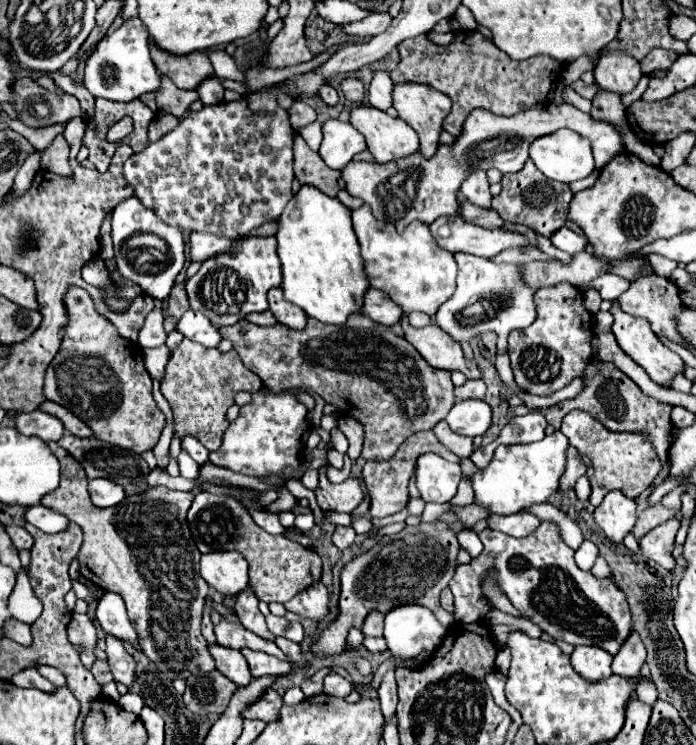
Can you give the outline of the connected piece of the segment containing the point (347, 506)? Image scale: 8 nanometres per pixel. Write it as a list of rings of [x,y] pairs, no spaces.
[[[325,466],[319,470],[319,486],[315,490],[315,496],[323,512],[335,510],[335,512],[345,512],[345,514],[353,512],[363,500],[361,486],[353,476],[341,484],[331,484],[325,476]]]

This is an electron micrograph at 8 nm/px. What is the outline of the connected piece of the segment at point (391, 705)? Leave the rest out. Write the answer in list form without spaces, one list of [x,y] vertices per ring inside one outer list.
[[[387,670],[387,674],[381,680],[381,686],[377,688],[383,716],[393,716],[395,706],[397,706],[397,684],[395,684],[395,674],[393,672],[395,670]]]

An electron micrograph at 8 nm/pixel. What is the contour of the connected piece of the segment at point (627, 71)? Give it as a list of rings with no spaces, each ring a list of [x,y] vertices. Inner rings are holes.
[[[603,52],[595,64],[595,82],[609,92],[627,94],[643,76],[639,62],[627,52]]]

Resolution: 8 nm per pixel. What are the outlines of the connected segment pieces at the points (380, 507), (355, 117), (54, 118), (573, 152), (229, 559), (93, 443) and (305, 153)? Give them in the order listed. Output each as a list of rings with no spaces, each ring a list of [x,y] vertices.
[[[427,430],[427,432],[417,432],[417,434],[409,436],[399,446],[395,456],[391,456],[391,460],[373,460],[373,462],[369,460],[363,466],[363,482],[365,482],[365,486],[369,490],[369,496],[371,496],[371,508],[369,508],[371,518],[385,518],[385,516],[391,516],[391,514],[395,514],[395,512],[399,512],[407,506],[407,502],[409,502],[409,480],[411,480],[411,474],[413,474],[413,468],[415,468],[415,460],[421,454],[427,454],[427,452],[435,452],[449,462],[459,462],[461,460],[459,456],[455,456],[449,448],[445,448],[437,440],[433,430]]]
[[[357,106],[351,110],[351,124],[365,136],[367,148],[379,164],[405,158],[419,150],[415,130],[401,118],[393,118],[377,108]]]
[[[17,78],[13,84],[15,110],[23,124],[39,128],[81,116],[79,100],[71,94],[43,90],[33,78]]]
[[[571,130],[537,138],[529,148],[529,156],[547,178],[565,184],[587,178],[595,170],[591,142]]]
[[[211,552],[201,556],[203,580],[225,596],[235,596],[248,587],[248,563],[239,552]]]
[[[65,434],[57,444],[63,446],[77,462],[81,462],[81,466],[85,468],[89,478],[113,480],[113,482],[117,482],[117,484],[121,484],[125,488],[127,496],[149,490],[149,486],[145,484],[149,468],[147,468],[147,462],[139,454],[127,452],[127,450],[115,446],[115,444],[107,444],[107,442],[97,440],[97,438],[77,438],[77,436],[71,436],[71,434]]]
[[[301,136],[295,138],[293,152],[295,152],[295,178],[299,180],[301,186],[309,184],[309,186],[321,188],[321,192],[331,198],[335,198],[337,192],[345,188],[341,172],[331,170],[317,152],[307,148]]]

